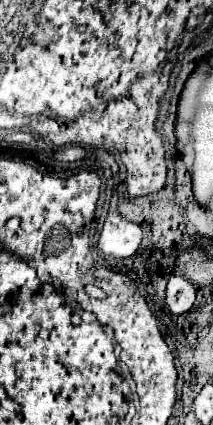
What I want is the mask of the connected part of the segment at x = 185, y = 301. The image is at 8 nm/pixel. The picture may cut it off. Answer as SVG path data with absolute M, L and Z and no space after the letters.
M170 277L168 287L166 287L166 305L170 309L170 313L174 315L182 315L186 311L192 309L196 299L194 287L184 279L184 277Z

